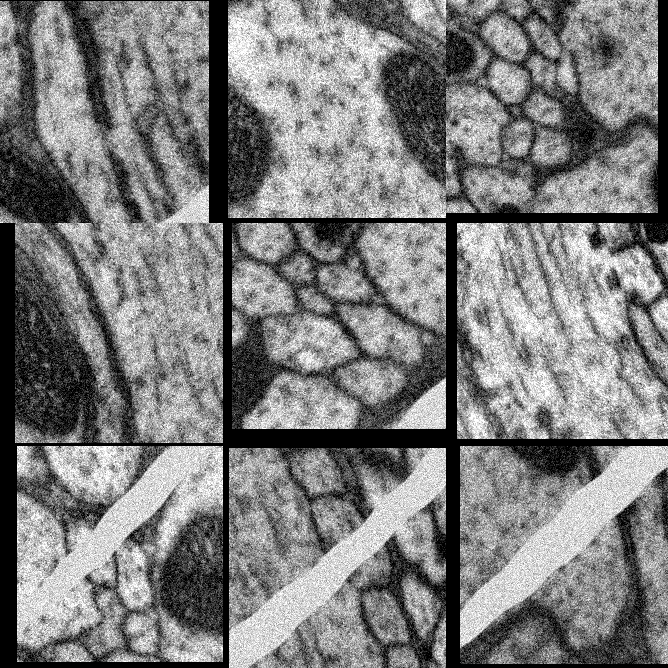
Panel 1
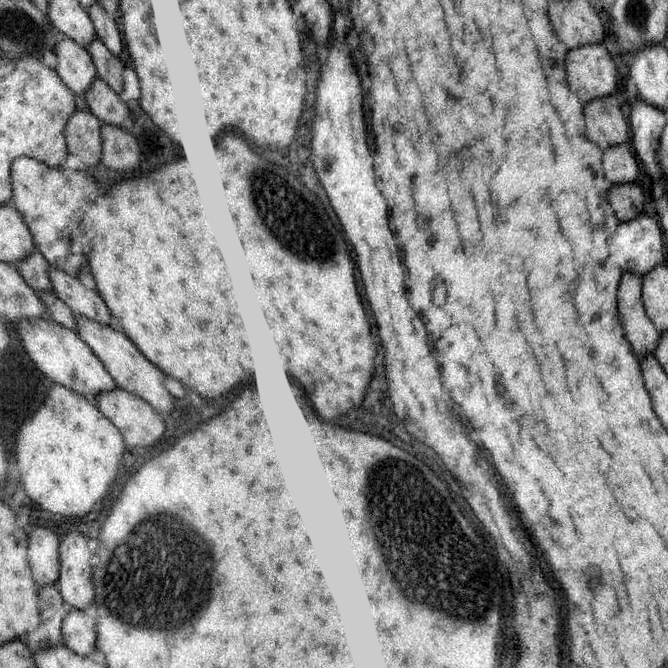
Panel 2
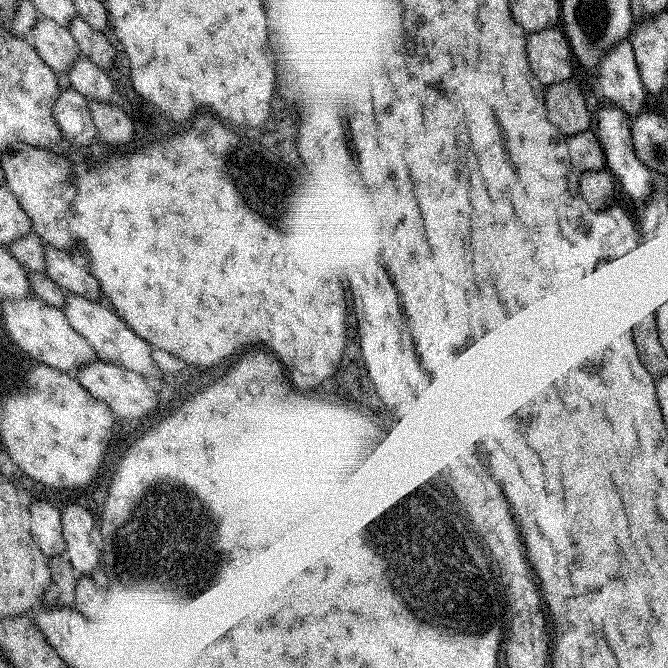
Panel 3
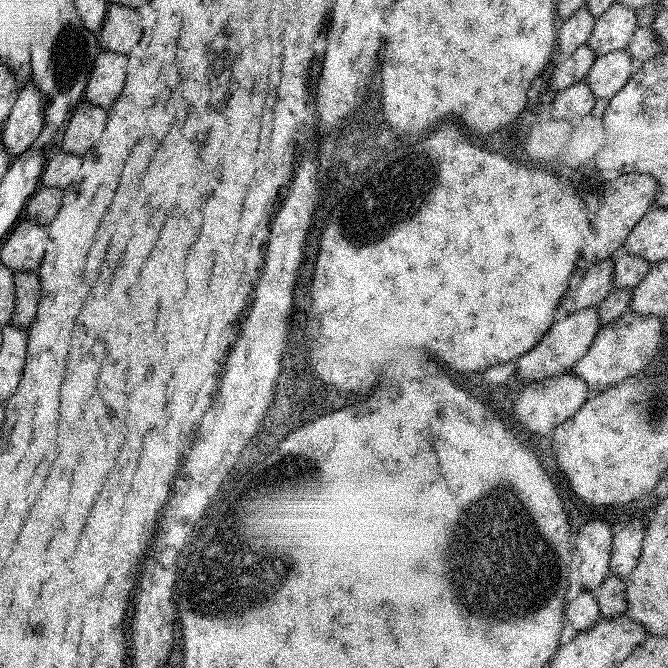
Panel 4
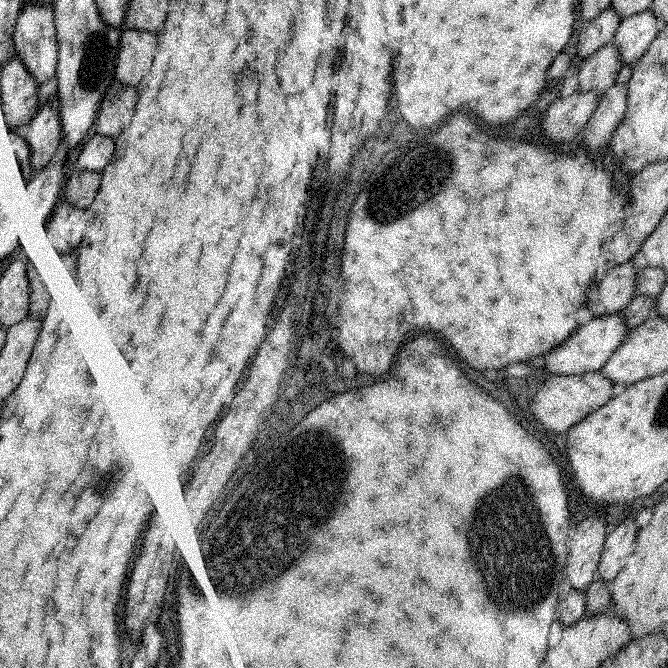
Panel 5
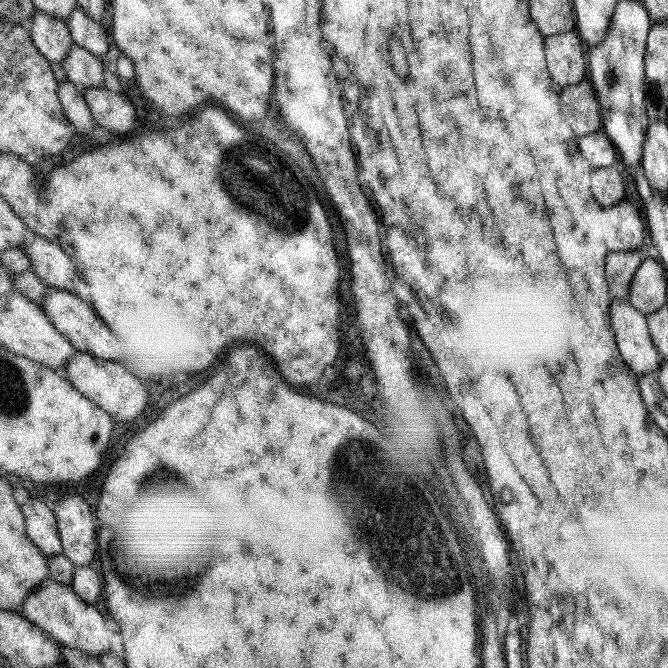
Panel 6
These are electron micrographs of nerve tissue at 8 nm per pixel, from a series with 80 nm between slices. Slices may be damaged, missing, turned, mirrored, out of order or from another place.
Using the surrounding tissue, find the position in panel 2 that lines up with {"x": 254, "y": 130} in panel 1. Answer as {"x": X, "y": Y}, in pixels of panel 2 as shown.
{"x": 201, "y": 562}

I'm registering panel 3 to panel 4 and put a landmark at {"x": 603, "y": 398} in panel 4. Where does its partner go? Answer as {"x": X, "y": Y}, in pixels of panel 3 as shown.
{"x": 52, "y": 370}

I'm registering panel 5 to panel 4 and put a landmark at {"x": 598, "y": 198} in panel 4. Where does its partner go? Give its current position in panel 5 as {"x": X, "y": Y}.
{"x": 609, "y": 201}

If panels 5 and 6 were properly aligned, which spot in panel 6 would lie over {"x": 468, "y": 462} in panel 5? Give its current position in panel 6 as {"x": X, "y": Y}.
{"x": 215, "y": 466}

